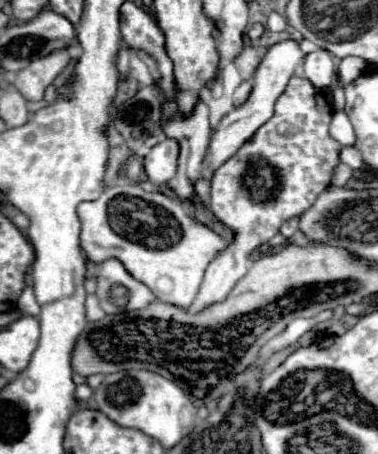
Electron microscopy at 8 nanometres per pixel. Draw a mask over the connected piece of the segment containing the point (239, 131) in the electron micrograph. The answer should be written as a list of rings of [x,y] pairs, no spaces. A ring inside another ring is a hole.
[[[291,38],[277,42],[277,44],[273,44],[273,46],[267,50],[267,54],[263,56],[263,60],[261,60],[261,64],[259,64],[259,68],[257,68],[257,72],[255,72],[255,76],[253,76],[253,80],[251,80],[253,90],[251,90],[249,100],[247,100],[245,104],[241,104],[239,108],[231,110],[231,112],[217,124],[217,128],[215,128],[213,134],[211,134],[211,158],[209,158],[211,170],[215,170],[217,166],[221,166],[227,158],[231,158],[231,156],[239,150],[239,146],[241,146],[245,140],[249,140],[249,138],[257,132],[257,128],[263,126],[263,124],[273,116],[273,104],[275,104],[275,100],[283,94],[283,90],[287,88],[287,82],[291,80],[291,76],[295,74],[299,62],[301,62],[303,58],[305,58],[305,54],[303,54],[299,42],[295,42],[295,40],[291,40]]]

